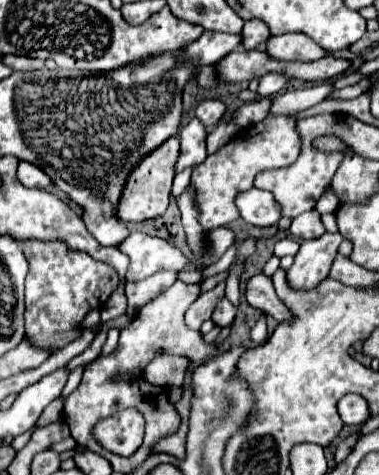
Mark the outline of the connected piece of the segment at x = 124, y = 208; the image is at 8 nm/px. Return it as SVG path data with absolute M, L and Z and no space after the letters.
M171 136L155 152L151 152L147 158L143 158L141 164L131 172L131 176L125 184L125 190L123 190L123 198L119 200L119 208L117 208L117 216L123 222L145 222L145 220L165 214L165 210L169 206L171 184L175 178L177 156L179 156L179 140L177 140L177 136Z

